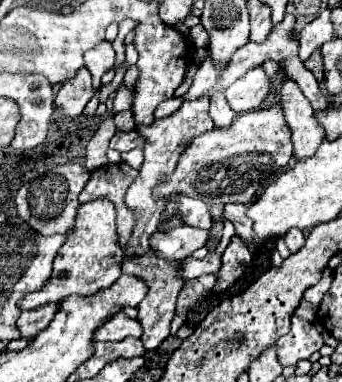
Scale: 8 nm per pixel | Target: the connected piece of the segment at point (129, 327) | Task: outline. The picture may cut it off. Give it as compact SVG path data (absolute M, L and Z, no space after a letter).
M116 313L94 331L94 341L122 341L124 337L140 337L140 335L142 327L136 319L130 319L124 313Z

